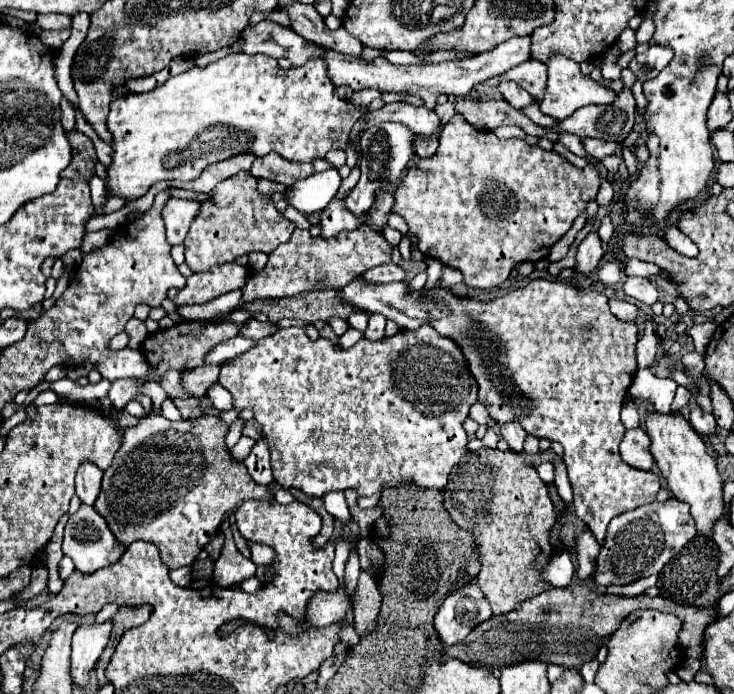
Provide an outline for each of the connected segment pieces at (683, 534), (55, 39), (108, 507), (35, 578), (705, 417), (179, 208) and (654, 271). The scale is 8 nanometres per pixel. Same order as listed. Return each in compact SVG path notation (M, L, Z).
M673 497L663 503L653 501L651 505L625 511L609 523L607 539L601 547L593 581L597 587L607 587L627 585L641 577L657 575L663 565L667 565L695 535L697 531L695 521L689 513L689 505Z
M61 29L61 31L43 31L41 33L41 41L51 47L51 49L59 49L71 35L71 29Z
M151 413L141 419L139 425L123 431L123 445L115 453L111 467L103 473L103 487L97 499L97 513L109 523L117 541L131 545L135 539L153 541L163 557L163 563L171 569L187 567L195 561L201 549L215 537L221 521L239 507L245 499L272 498L265 485L257 485L249 475L247 467L231 461L229 449L225 445L227 427L219 417L197 417L169 421Z
M46 565L34 568L31 578L30 584L11 599L19 599L24 603L30 598L39 595L48 584L49 575Z
M695 401L691 403L689 423L691 423L691 427L693 427L699 435L713 435L715 429L717 429L717 423L715 423L713 413L707 413L707 411L701 409Z
M169 199L163 209L163 219L167 227L167 241L169 245L181 245L185 241L185 235L191 227L191 221L199 213L199 201L187 201L187 199Z
M627 259L625 261L625 275L637 275L637 277L651 277L651 275L661 275L667 279L667 273L661 271L653 263L645 263L639 259Z

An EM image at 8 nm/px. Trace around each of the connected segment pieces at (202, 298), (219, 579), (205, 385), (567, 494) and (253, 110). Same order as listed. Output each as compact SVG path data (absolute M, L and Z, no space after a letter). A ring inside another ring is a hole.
M239 263L213 265L207 271L193 273L183 289L171 289L167 295L175 305L207 303L233 289L243 289L251 275L253 271L249 265L239 265Z
M227 537L223 555L215 561L213 567L213 581L221 587L231 587L233 583L243 581L251 575L255 575L255 565L247 557L243 557L235 547L235 541Z
M221 363L203 365L203 367L197 367L193 371L183 373L183 385L185 385L185 389L193 397L203 397L205 391L219 381L219 365Z
M559 459L559 463L555 463L555 487L565 503L573 501L573 491L571 491L571 483L567 479L567 469L565 469L563 459Z
M227 55L207 67L193 65L189 71L169 77L163 85L147 93L125 93L111 103L107 115L107 129L113 135L113 163L109 167L107 189L125 199L143 197L149 187L161 179L179 179L195 181L203 169L211 163L229 159L231 155L251 153L263 157L269 151L279 153L287 161L315 161L323 159L327 151L341 149L345 151L349 141L357 155L361 153L359 141L365 129L375 121L399 121L405 123L413 133L433 135L439 127L439 117L435 111L425 107L415 107L405 101L387 103L377 111L371 111L367 105L359 107L347 99L335 95L335 85L327 75L327 63L323 59L311 59L307 65L281 69L277 59L259 55ZM363 119L359 133L351 139L353 125Z

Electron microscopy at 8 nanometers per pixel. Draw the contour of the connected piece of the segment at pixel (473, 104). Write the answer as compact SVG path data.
M459 99L455 103L455 109L475 129L491 131L491 129L501 127L501 125L517 125L527 135L545 137L551 143L557 143L557 137L559 137L557 131L547 131L547 129L535 125L523 111L513 109L511 105L507 105L507 101L501 101L501 99L479 99L479 101L463 101L463 99Z

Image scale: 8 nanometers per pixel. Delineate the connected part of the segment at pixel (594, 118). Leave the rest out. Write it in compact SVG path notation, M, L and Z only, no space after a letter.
M623 69L621 71L621 79L623 79L623 91L619 93L615 103L611 103L611 105L587 105L587 107L581 107L571 117L559 121L559 131L575 133L581 139L593 137L593 139L605 139L605 141L623 143L623 139L629 135L629 131L635 125L635 97L631 93L631 87L637 81L637 77L631 73L631 69Z

